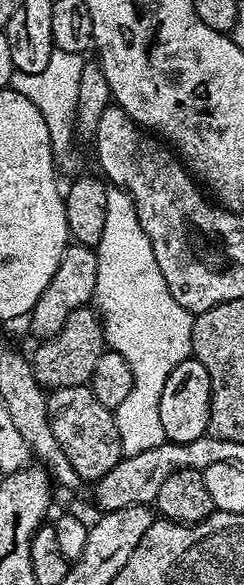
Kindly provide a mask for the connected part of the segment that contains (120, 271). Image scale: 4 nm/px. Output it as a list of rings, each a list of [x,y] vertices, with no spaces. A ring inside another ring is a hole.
[[[122,190],[108,192],[106,229],[102,229],[102,241],[98,241],[94,250],[98,257],[94,303],[102,316],[105,344],[122,353],[126,365],[130,365],[136,391],[140,391],[132,399],[148,399],[148,407],[158,407],[166,377],[192,355],[193,312],[182,309],[170,297],[166,277],[158,269],[150,237],[146,237],[138,221],[134,201]]]

